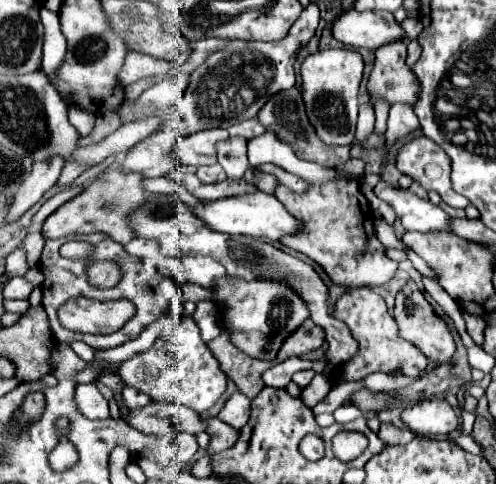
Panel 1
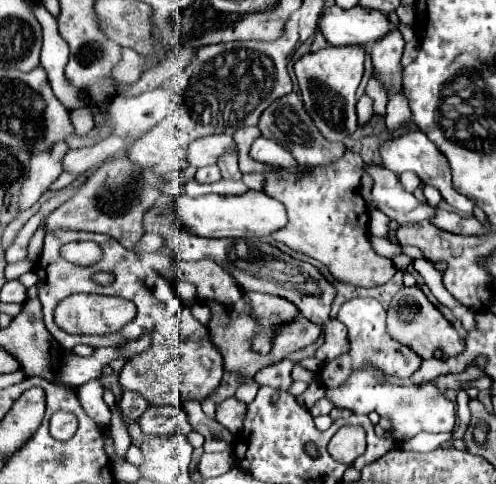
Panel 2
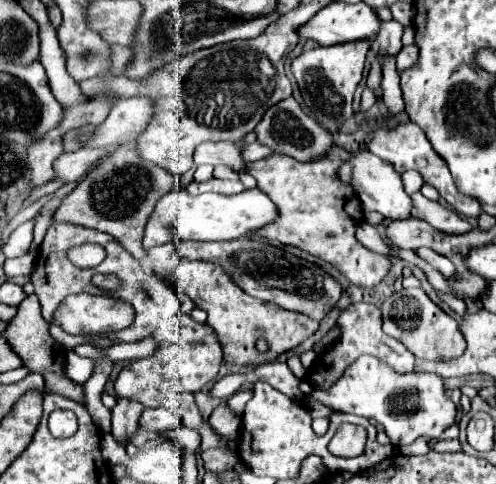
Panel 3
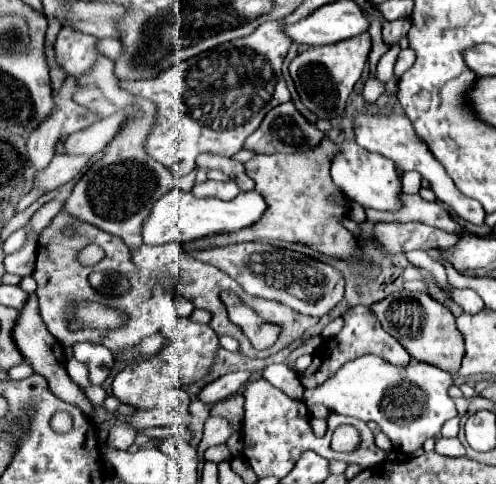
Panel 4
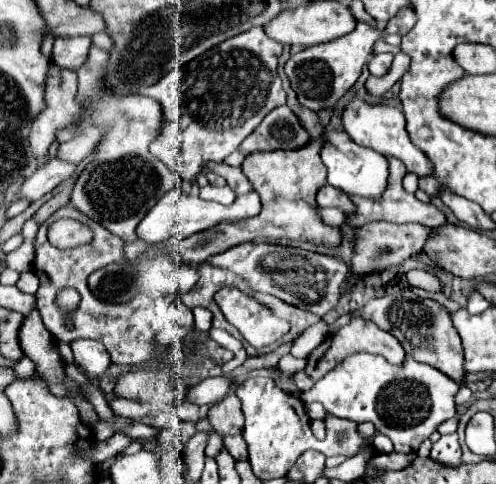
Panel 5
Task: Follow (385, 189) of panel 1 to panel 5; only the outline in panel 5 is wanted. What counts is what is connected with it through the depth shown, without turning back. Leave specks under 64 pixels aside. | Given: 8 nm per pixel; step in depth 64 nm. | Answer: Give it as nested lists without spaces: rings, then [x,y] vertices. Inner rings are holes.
[[[324,130],[322,140],[324,144],[320,150],[320,158],[328,168],[328,184],[340,188],[342,192],[368,196],[368,198],[378,198],[384,192],[386,178],[388,178],[388,162],[382,154],[378,154],[372,148],[358,146],[342,130]]]

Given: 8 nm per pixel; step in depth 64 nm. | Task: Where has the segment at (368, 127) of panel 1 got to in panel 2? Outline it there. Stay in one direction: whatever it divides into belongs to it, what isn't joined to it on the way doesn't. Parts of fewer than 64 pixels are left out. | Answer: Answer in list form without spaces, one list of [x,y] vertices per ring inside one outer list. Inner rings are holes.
[[[364,94],[364,96],[358,100],[356,110],[358,110],[358,120],[360,120],[360,124],[368,122],[370,116],[372,116],[372,112],[374,112],[374,110],[372,110],[372,98]]]

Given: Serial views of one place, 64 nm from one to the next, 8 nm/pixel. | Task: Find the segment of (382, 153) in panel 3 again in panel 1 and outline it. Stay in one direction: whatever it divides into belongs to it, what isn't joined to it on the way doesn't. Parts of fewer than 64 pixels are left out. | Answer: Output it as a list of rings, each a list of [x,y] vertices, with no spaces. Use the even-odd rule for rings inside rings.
[[[414,136],[396,154],[396,168],[412,176],[426,190],[436,190],[452,208],[466,208],[468,198],[460,196],[450,186],[450,160],[440,146],[426,136]]]

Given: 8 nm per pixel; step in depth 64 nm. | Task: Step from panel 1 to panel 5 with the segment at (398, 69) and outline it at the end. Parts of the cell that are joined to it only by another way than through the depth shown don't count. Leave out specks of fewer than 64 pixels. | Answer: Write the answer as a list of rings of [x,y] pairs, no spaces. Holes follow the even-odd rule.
[[[412,4],[406,10],[400,10],[386,26],[386,34],[400,34],[404,36],[412,26],[416,24],[416,12],[412,8]]]

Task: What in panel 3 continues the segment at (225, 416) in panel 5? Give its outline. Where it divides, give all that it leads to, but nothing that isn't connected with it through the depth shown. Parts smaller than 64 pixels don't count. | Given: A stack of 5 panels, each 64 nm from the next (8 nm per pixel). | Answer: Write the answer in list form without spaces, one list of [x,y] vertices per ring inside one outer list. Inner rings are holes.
[[[244,390],[244,392],[236,392],[234,396],[230,396],[224,404],[226,404],[230,410],[242,414],[242,410],[244,410],[244,406],[246,406],[248,400],[250,400],[250,390]]]

